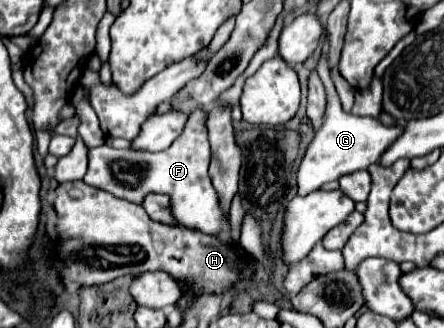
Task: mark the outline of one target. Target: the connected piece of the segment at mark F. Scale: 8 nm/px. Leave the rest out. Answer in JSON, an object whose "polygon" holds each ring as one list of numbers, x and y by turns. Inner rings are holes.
{"polygon":[[195,110,181,136,161,152,133,152,133,150,115,150,107,144,91,148,89,156,89,168,83,178,85,184,105,190,113,194,115,198,125,198,129,202,141,204,141,198,149,192,167,194,171,198,171,214,177,222,197,228,205,234,215,234,221,238,231,236,231,224,229,214,225,214,221,206,221,198,207,174,209,160,211,160,211,148,207,140,207,126,205,126,205,112]]}

